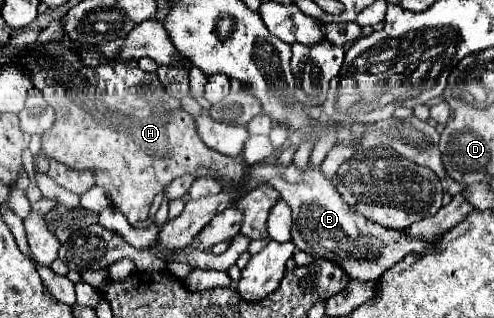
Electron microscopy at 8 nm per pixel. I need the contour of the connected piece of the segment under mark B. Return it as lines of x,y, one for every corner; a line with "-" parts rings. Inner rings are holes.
254,165
244,189
256,187
258,183
270,183
282,199
292,207
292,241
298,249
310,253
312,257
326,257
338,263
352,279
368,283
378,279
386,269
396,265
408,253
422,253
430,247
430,241
418,239
418,243
406,243
402,239
404,231
386,231
368,219
362,219
336,191
334,183
328,181
322,171
306,171
276,165

